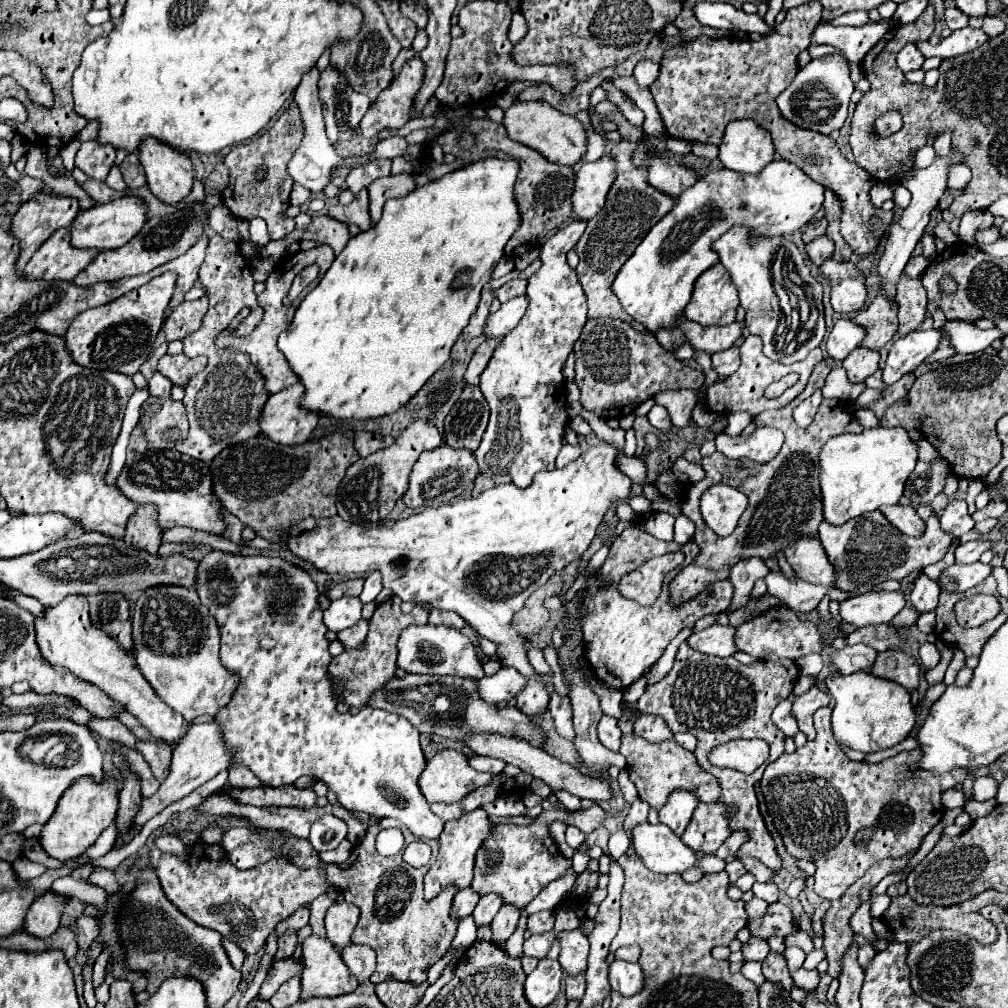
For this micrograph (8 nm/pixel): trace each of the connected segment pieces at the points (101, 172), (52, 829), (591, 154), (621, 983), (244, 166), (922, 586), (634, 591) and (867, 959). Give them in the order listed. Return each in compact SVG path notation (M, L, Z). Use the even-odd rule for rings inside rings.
M90 140L90 142L82 142L76 154L76 166L82 172L86 172L86 176L104 180L114 164L114 158L116 158L114 146L102 144L98 140Z
M108 774L100 782L92 782L92 778L78 778L72 782L72 786L68 786L68 790L62 794L52 818L44 824L40 836L42 848L62 862L88 850L102 830L114 822L118 812L118 792L118 780Z
M578 112L576 118L582 122L584 130L586 130L586 138L588 138L588 150L586 150L586 156L584 160L598 160L602 154L604 154L604 138L594 130L592 122L590 122L590 114L588 112Z
M614 960L608 972L612 990L620 992L622 996L638 994L644 988L644 972L640 970L638 962L622 962Z
M292 102L280 116L270 124L268 130L262 134L250 138L244 144L232 146L232 150L226 154L224 164L230 170L230 186L224 190L222 198L224 204L230 208L230 212L236 218L264 218L268 224L268 234L272 240L280 240L286 234L294 230L294 220L292 218L280 218L280 212L288 208L288 198L292 190L292 178L286 172L286 164L292 158L298 142L302 138L302 118L298 112L298 106ZM266 164L266 176L264 178L254 178L248 176L248 170L260 170Z
M924 572L914 580L914 588L910 592L910 602L918 612L928 612L938 606L938 592L940 586L930 580Z
M682 552L652 558L646 564L642 564L640 568L636 568L636 570L623 576L620 590L628 598L636 598L640 604L650 606L658 600L666 574L670 570L674 570L676 566L680 566L682 562L684 562Z
M868 943L861 946L858 950L858 962L862 967L867 967L876 955L876 951Z

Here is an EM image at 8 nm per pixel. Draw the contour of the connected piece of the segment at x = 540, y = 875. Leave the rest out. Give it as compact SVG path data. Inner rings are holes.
M592 804L588 810L576 812L572 818L568 818L568 810L550 808L550 810L544 810L540 814L540 820L532 826L518 826L518 824L496 826L494 834L478 850L476 866L474 866L474 880L470 886L480 894L496 892L504 898L504 902L512 902L518 908L532 902L532 898L542 888L546 888L552 880L560 878L566 870L572 867L571 859L566 858L560 852L546 828L546 824L550 824L556 818L566 820L568 824L572 824L572 826L580 828L584 834L588 834L604 824L606 810L600 808L598 804Z

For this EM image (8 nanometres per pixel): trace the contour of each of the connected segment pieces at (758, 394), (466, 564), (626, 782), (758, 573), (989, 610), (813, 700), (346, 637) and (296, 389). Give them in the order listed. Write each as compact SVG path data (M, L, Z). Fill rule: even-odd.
M748 336L748 338L744 340L744 344L740 346L740 358L742 358L742 364L740 364L740 368L738 368L732 376L728 376L724 382L718 382L718 384L712 384L712 386L710 386L710 410L712 410L712 412L730 414L730 412L748 410L750 414L756 416L756 414L760 414L760 412L764 412L764 410L770 410L770 408L782 408L784 404L792 402L792 400L806 388L806 382L808 382L814 366L816 366L818 362L822 362L822 350L820 350L820 348L814 348L802 362L796 362L796 364L786 366L786 364L772 362L770 358L766 358L766 356L762 354L762 342L760 342L760 338ZM790 372L798 372L798 374L800 374L800 380L798 380L792 388L788 388L782 396L768 400L768 398L764 396L766 386L772 384L772 382L776 382L776 380L780 380L782 376L786 376L786 374L790 374Z
M600 442L588 448L578 460L566 464L564 468L536 474L532 484L526 488L518 488L512 482L494 486L482 492L478 498L458 500L454 504L430 508L410 518L398 520L392 528L376 526L366 530L342 520L340 516L326 520L306 518L304 522L290 528L286 544L294 554L312 562L324 572L340 572L340 576L350 578L370 574L376 568L382 572L384 586L402 600L430 602L438 610L452 610L460 614L476 632L496 642L506 666L512 666L524 676L528 676L528 686L516 696L516 706L528 716L536 716L548 708L550 696L546 686L536 678L534 668L528 664L524 652L526 640L522 640L516 630L510 628L510 620L532 596L532 592L544 586L554 572L562 570L588 550L590 542L596 536L596 528L610 510L610 506L630 496L632 482L616 466L616 456L618 450L614 450L612 444Z
M622 770L620 772L620 776L618 776L618 784L620 784L620 790L622 790L622 794L624 794L624 800L628 802L628 804L632 804L636 798L638 798L638 792L636 792L636 786L630 782L630 778L628 778L628 774Z
M750 558L750 560L736 562L736 566L732 566L730 576L728 576L732 586L734 586L734 598L732 598L732 604L730 604L728 610L742 608L748 602L748 594L750 594L754 582L764 578L768 572L770 572L768 566L760 558Z
M966 596L956 602L954 612L960 626L974 628L984 624L986 620L992 620L1000 612L1000 602L996 596Z
M812 687L806 694L798 696L792 704L792 714L796 716L798 720L798 726L800 730L806 734L808 740L812 740L816 736L816 728L814 728L814 712L820 708L820 706L828 706L830 699L822 698L822 691L817 687Z
M362 618L353 627L340 631L337 637L344 644L345 649L356 648L365 640L368 629L368 621Z
M300 382L268 398L260 426L262 434L278 444L304 444L320 420L320 412L306 410L300 404L304 386Z

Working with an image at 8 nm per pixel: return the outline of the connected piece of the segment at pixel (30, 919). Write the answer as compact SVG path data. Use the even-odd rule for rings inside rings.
M48 890L44 896L40 896L28 910L24 930L34 936L50 936L62 920L64 908L68 906L68 896L58 894L54 890Z

